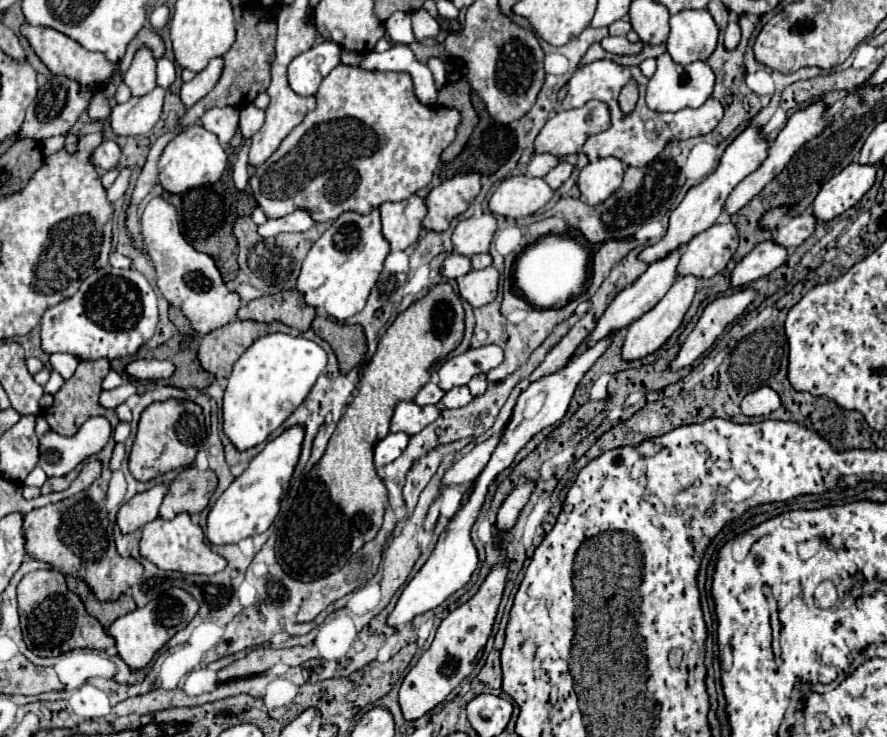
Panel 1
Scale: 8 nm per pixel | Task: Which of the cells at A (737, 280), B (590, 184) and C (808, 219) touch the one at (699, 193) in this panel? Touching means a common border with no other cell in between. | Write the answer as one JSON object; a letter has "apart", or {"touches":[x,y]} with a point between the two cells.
{"A":"apart","B":"apart","C":"apart"}

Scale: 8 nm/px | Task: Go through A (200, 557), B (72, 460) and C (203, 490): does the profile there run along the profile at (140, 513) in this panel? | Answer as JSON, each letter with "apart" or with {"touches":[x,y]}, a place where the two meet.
{"A":{"touches":[149,522]},"B":"apart","C":{"touches":[162,501]}}

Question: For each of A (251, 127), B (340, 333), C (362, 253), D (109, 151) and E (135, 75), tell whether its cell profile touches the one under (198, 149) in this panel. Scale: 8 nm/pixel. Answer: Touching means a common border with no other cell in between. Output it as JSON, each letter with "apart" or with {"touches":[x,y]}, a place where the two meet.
{"A":"apart","B":"apart","C":"apart","D":"apart","E":"apart"}

